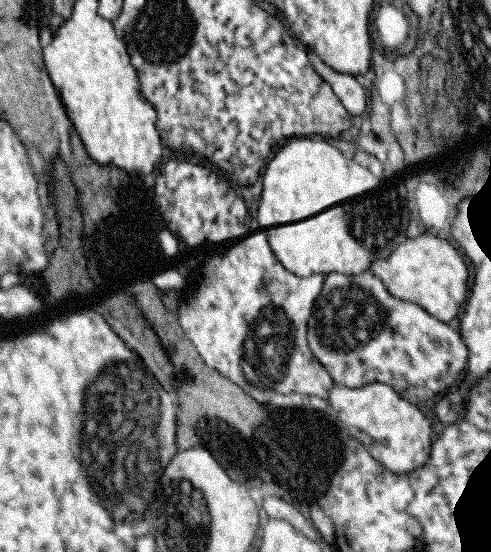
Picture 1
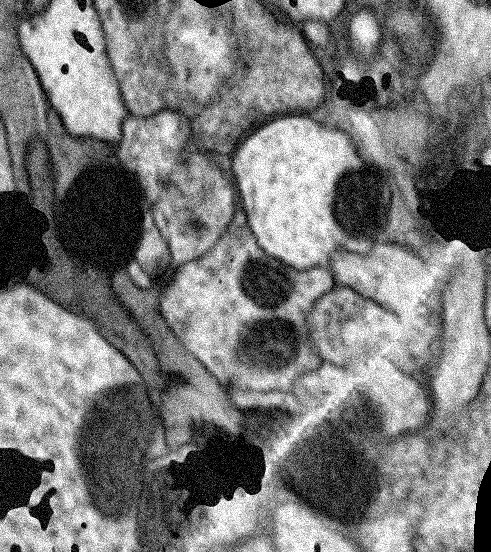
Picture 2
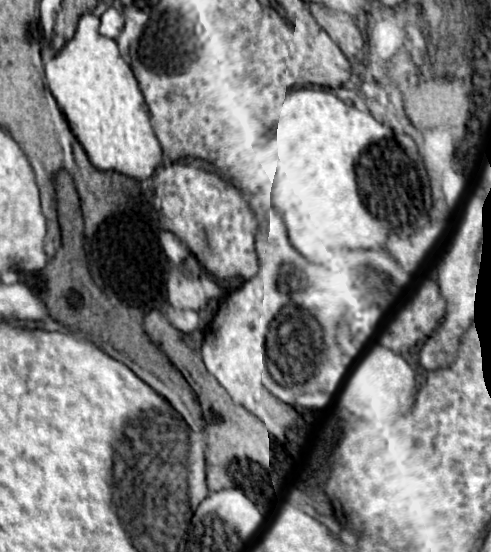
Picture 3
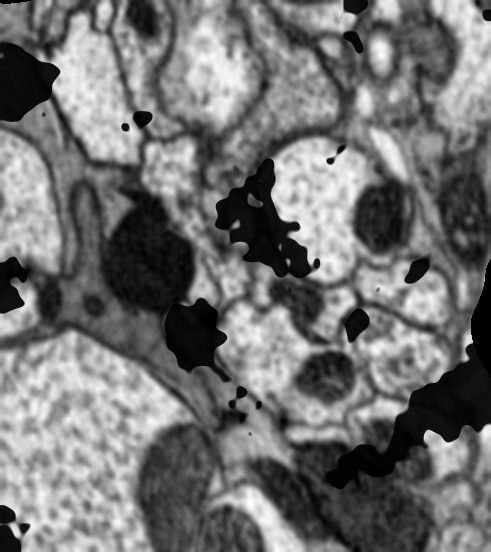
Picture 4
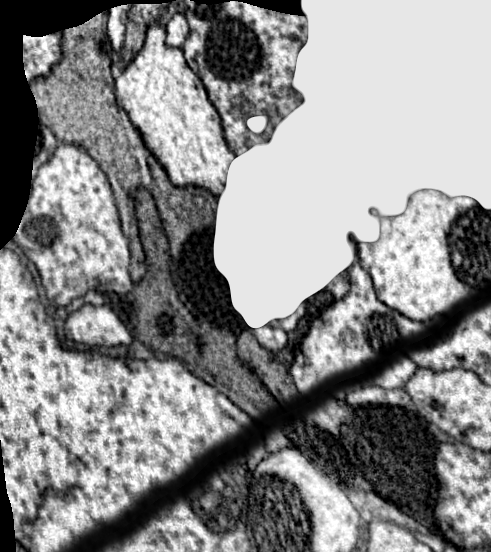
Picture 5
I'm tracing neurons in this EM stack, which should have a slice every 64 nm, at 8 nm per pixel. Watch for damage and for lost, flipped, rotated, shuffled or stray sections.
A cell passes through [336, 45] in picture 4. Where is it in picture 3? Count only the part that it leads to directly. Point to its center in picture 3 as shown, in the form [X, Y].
[339, 26]

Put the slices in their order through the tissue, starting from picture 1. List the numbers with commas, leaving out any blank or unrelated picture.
1, 3, 5, 2, 4

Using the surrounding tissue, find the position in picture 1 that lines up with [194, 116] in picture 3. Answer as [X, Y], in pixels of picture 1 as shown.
[190, 107]

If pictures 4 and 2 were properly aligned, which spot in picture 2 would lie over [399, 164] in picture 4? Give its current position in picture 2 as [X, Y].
[378, 149]

